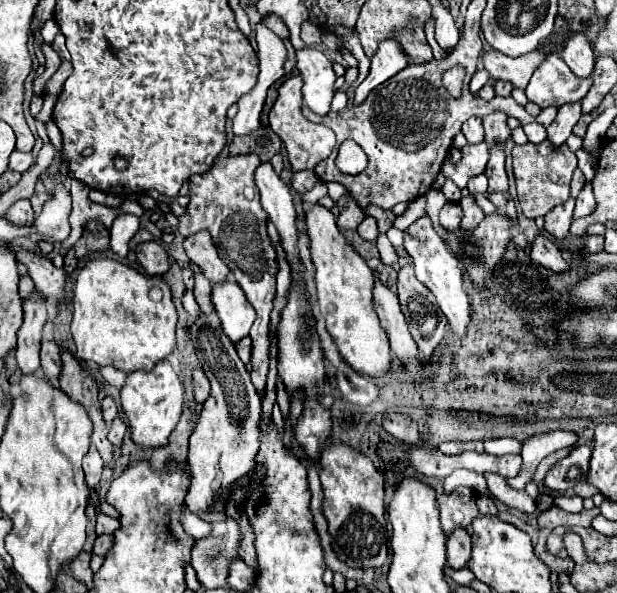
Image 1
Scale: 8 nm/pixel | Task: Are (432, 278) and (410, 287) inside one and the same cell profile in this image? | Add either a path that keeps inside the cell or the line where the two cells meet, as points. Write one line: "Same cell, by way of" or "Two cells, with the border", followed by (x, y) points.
Two cells, with the border (413, 265), (417, 280), (424, 284), (426, 289), (430, 290), (430, 293), (433, 293), (434, 301), (437, 301), (438, 309), (441, 309), (445, 318)

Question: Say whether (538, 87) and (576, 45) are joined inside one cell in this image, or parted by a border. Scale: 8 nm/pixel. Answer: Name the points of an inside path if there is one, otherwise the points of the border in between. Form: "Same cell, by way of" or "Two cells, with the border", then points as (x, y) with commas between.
Two cells, with the border (561, 52), (563, 62), (565, 62), (565, 64), (569, 67), (569, 70), (573, 71), (573, 74), (576, 74), (579, 78), (591, 77)

